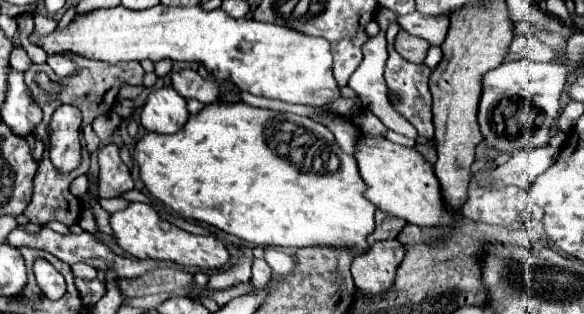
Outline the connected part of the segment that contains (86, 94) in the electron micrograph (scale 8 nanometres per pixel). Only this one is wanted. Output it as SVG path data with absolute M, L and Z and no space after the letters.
M66 55L70 61L74 61L78 65L78 73L70 75L70 77L64 77L62 83L66 85L66 89L58 95L46 95L40 87L36 87L36 83L24 75L24 81L32 93L32 99L40 105L42 113L44 113L44 119L42 123L32 131L34 139L36 141L44 141L46 139L46 125L50 123L50 117L54 113L54 109L62 103L70 103L70 105L78 105L80 111L82 111L82 125L81 129L88 123L92 123L98 115L104 115L112 109L114 101L116 101L116 95L118 95L118 89L122 83L130 83L130 85L142 85L142 77L144 77L144 69L138 61L122 61L122 63L106 63L106 61L94 61L94 59L88 59L88 57L78 57L78 55Z

